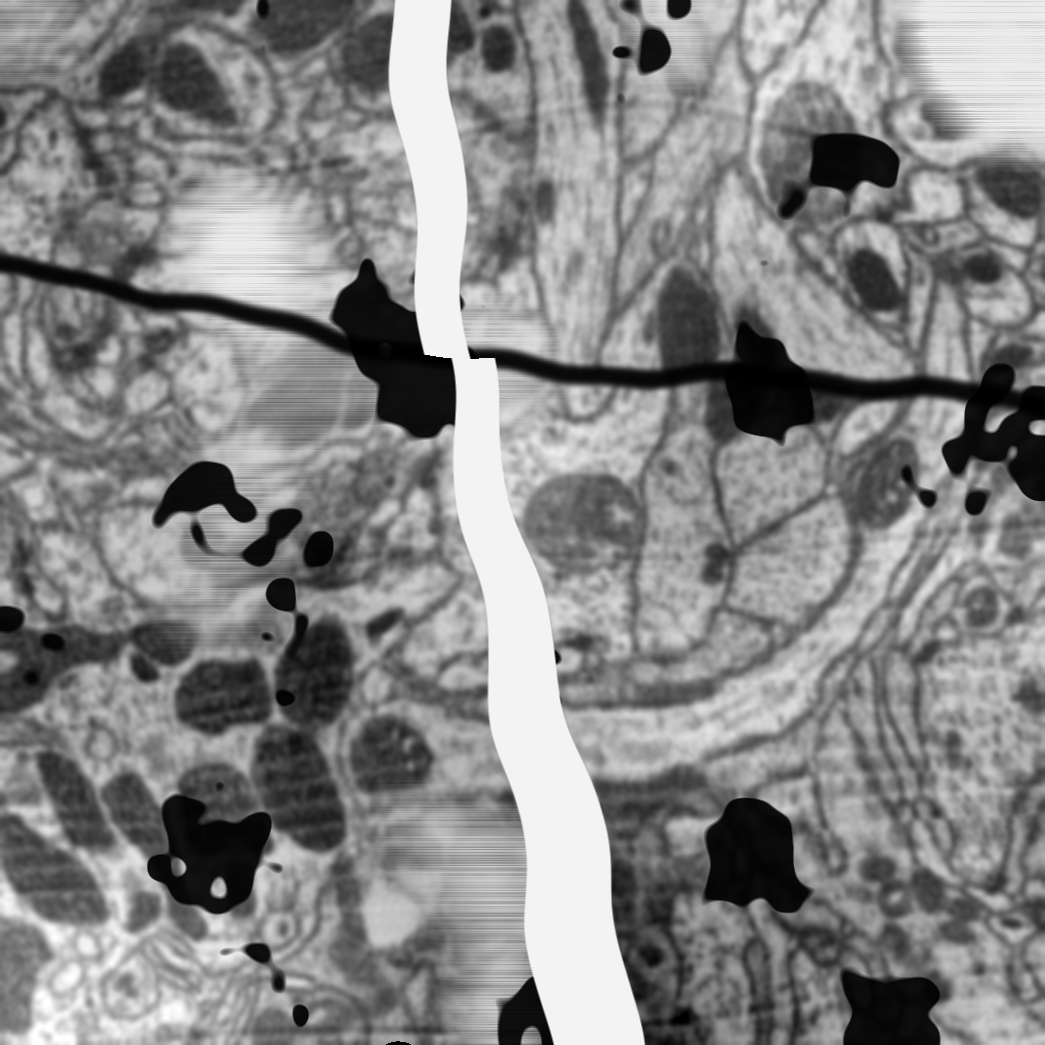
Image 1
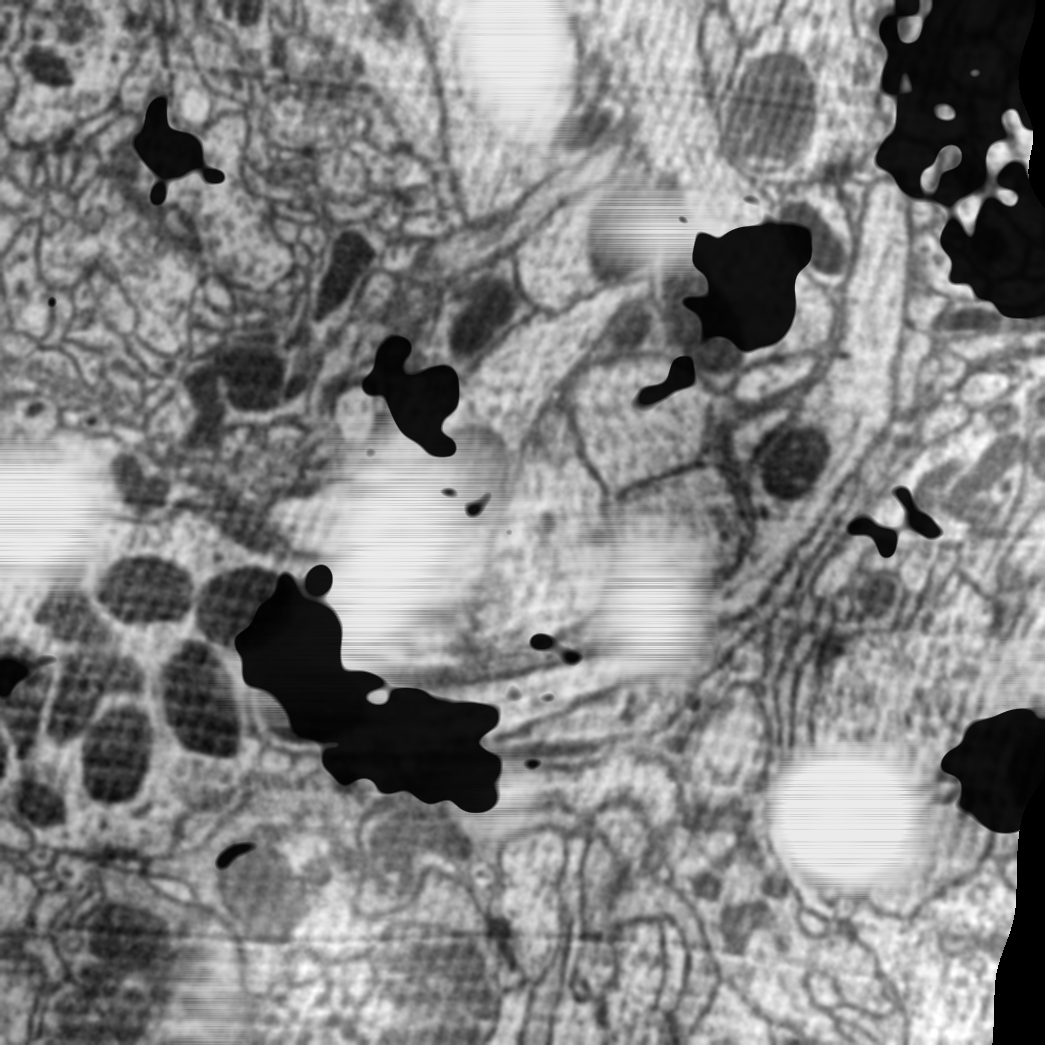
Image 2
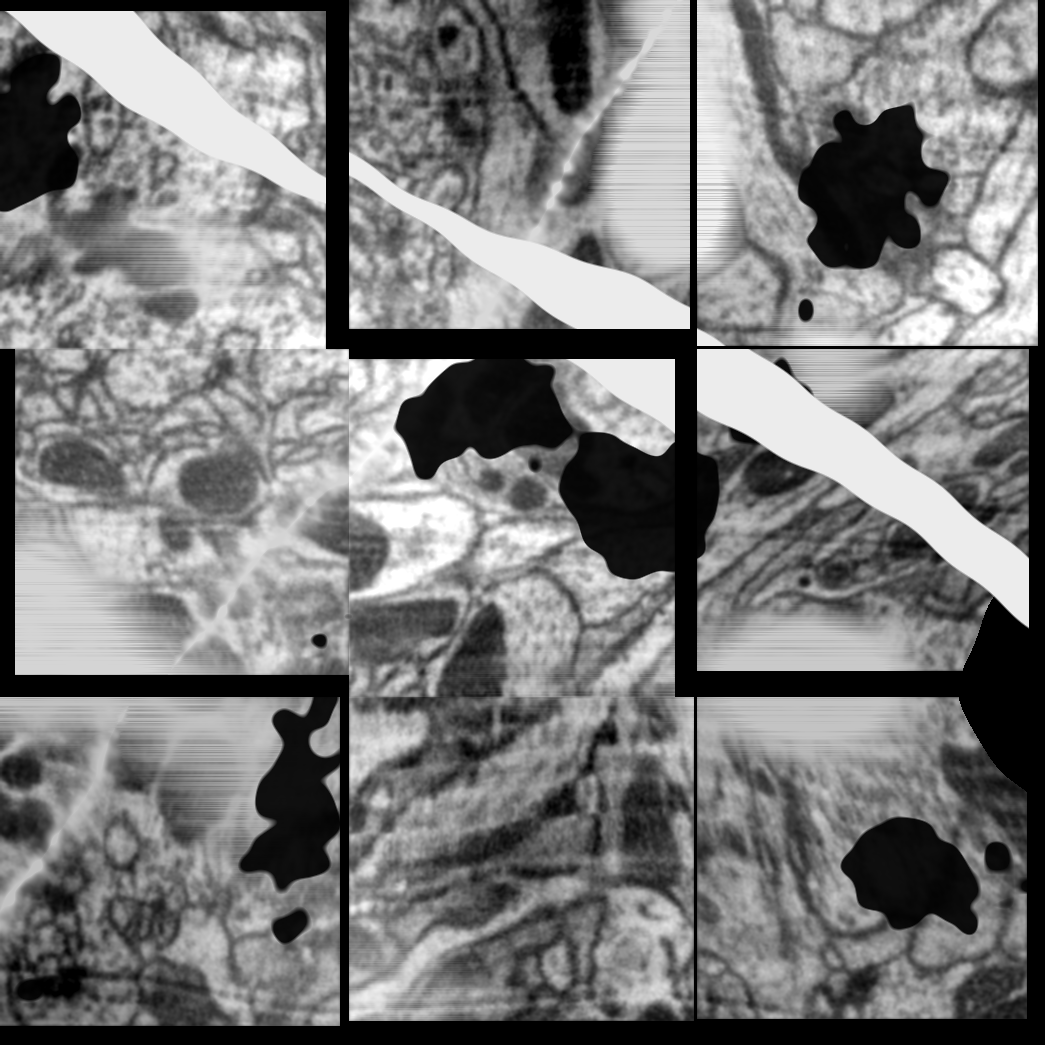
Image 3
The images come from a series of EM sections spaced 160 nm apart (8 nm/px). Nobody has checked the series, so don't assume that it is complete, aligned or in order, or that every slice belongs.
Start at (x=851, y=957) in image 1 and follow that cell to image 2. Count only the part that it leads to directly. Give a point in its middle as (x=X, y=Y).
(x=676, y=956)

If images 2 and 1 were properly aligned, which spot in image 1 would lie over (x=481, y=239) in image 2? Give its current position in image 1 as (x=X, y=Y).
(x=571, y=322)

